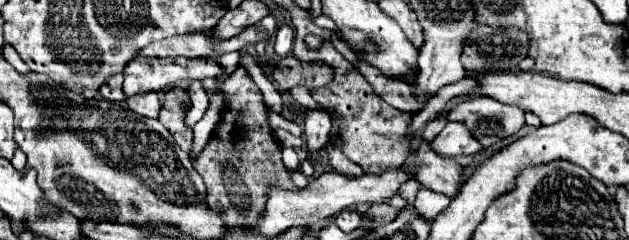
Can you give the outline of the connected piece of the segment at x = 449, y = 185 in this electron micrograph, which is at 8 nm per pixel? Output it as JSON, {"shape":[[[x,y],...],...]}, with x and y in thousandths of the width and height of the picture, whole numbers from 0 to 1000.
{"shape":[[[674,592],[668,625],[661,633],[661,700],[658,700],[661,750],[696,808],[706,808],[712,825],[722,825],[731,800],[734,742],[738,742],[738,692],[731,692],[719,658],[703,658],[693,633],[684,625],[684,608]]]}

